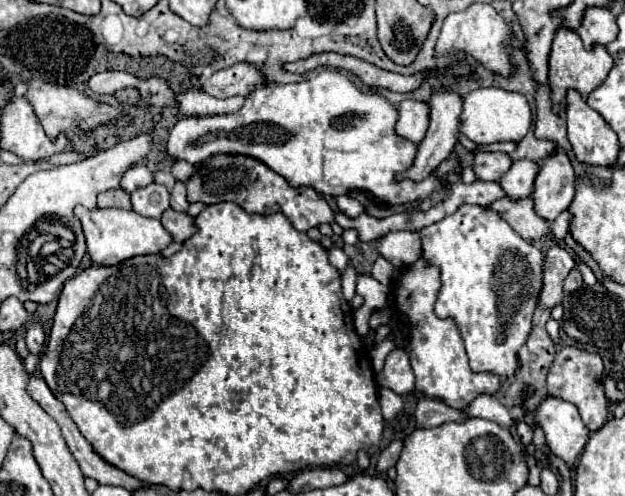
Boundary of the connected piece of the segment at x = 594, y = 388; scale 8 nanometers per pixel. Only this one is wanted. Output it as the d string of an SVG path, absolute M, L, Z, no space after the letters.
M581 346L561 348L561 352L555 356L555 360L547 372L547 394L575 404L581 414L583 424L591 432L599 430L607 420L607 408L609 408L609 400L605 398L605 390L603 390L603 360L601 360L601 356L587 352Z

